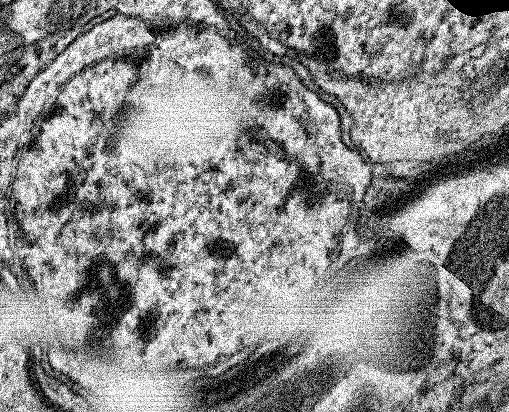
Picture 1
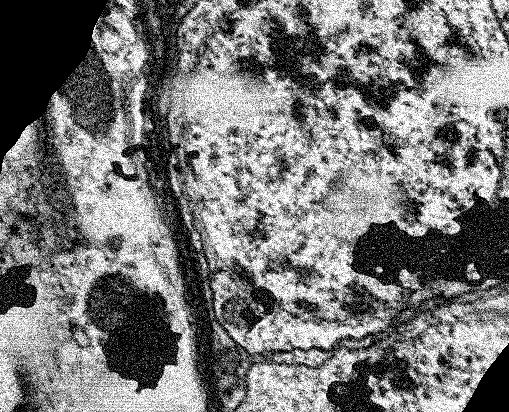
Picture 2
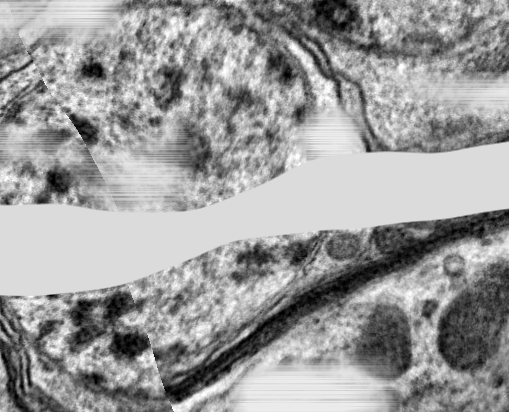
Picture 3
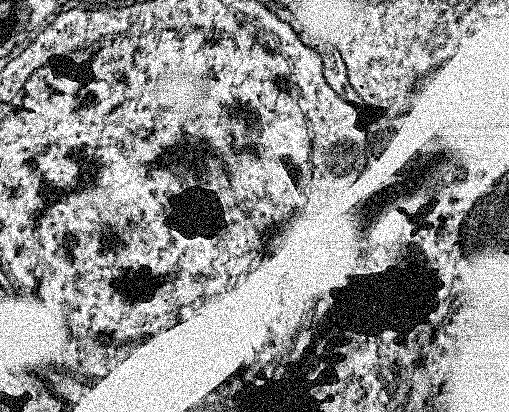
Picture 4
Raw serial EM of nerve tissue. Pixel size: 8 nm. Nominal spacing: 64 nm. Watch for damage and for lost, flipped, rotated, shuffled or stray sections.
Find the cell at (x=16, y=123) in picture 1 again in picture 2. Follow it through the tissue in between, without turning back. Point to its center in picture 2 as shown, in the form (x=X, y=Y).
(x=353, y=146)

